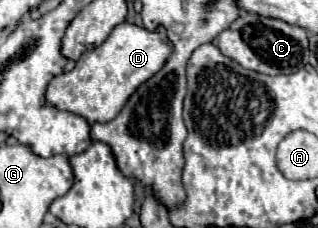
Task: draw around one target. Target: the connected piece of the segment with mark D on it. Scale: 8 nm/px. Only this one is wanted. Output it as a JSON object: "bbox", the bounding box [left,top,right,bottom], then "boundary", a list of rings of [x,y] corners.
{"bbox":[45,24,171,124],"boundary":[[[119,24],[111,32],[111,36],[91,52],[85,52],[77,66],[71,72],[63,72],[55,76],[45,92],[45,100],[49,106],[83,116],[89,124],[109,122],[119,110],[125,106],[127,98],[155,72],[163,68],[171,54],[169,40],[163,28],[149,32],[135,24]]]}

